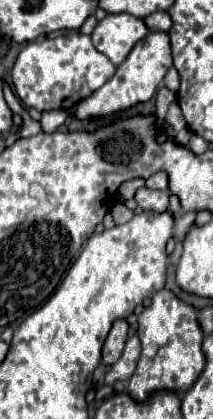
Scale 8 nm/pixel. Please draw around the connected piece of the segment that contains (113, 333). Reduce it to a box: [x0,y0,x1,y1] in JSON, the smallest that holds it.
[103,319,129,365]

